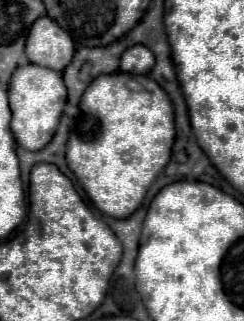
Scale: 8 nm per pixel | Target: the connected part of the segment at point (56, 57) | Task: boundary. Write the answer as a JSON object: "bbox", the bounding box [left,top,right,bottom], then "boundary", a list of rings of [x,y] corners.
{"bbox":[25,17,75,71],"boundary":[[[39,17],[27,35],[25,53],[35,65],[63,71],[75,53],[75,45],[73,39],[51,21],[51,17]]]}

